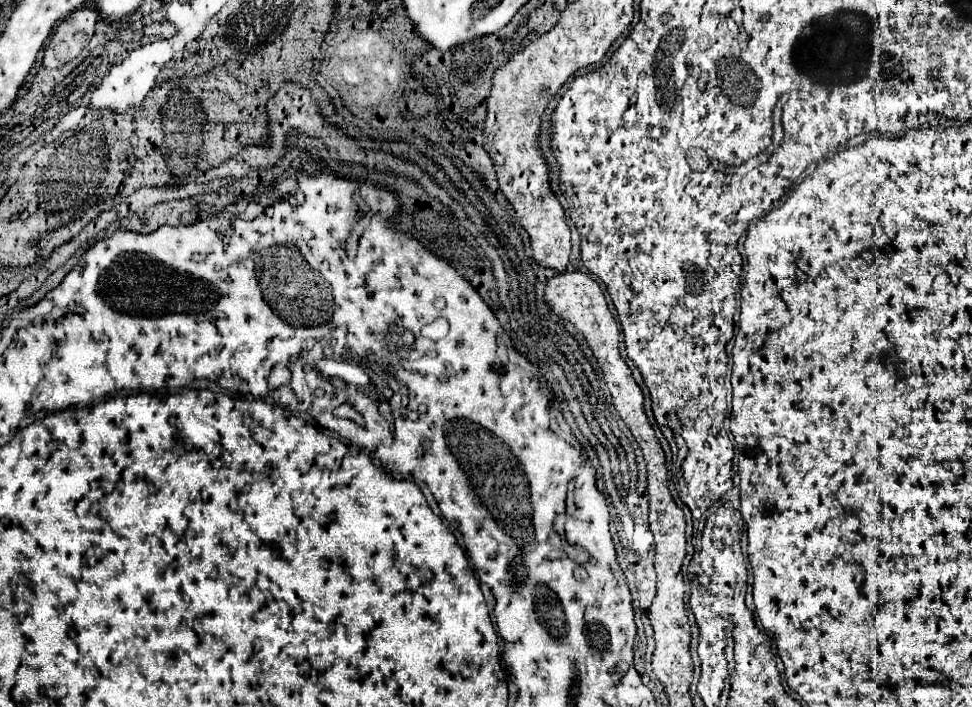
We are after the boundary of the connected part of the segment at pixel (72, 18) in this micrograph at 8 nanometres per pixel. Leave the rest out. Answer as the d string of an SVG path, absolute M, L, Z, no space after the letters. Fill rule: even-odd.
M93 7L75 9L69 17L65 17L51 35L51 43L43 55L43 65L47 69L57 69L63 63L73 61L93 37L95 21L97 11Z

